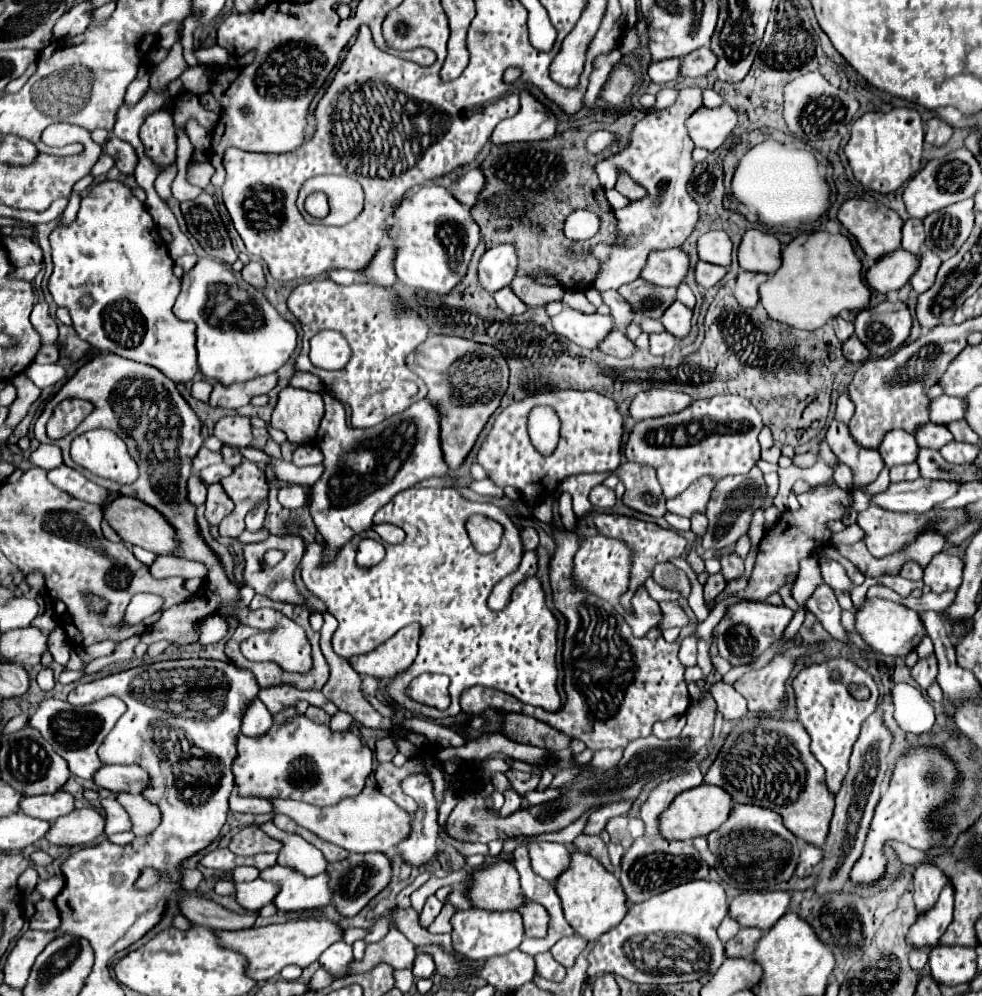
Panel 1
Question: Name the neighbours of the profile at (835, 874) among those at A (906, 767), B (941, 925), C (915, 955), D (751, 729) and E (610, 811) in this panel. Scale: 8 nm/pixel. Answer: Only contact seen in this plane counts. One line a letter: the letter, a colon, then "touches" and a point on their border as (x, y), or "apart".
A: touches (867, 833)
B: apart
C: apart
D: touches (830, 821)
E: apart

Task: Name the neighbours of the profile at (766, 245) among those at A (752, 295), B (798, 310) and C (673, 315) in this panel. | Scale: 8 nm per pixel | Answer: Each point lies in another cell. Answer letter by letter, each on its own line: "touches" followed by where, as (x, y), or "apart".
A: touches (754, 271)
B: touches (779, 265)
C: apart

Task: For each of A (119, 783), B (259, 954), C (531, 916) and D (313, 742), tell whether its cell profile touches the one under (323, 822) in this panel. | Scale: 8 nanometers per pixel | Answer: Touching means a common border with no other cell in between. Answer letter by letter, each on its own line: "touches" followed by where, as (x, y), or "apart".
A: apart
B: apart
C: apart
D: touches (329, 805)

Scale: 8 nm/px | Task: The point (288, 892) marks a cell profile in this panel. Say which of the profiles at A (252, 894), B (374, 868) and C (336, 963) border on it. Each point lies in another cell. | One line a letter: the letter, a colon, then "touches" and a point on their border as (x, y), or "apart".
A: touches (274, 883)
B: touches (329, 886)
C: apart

